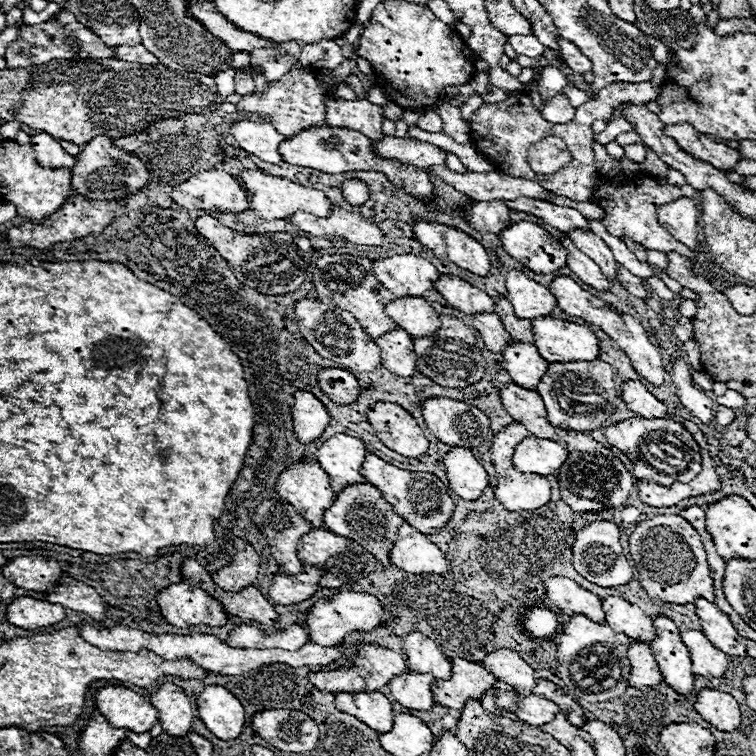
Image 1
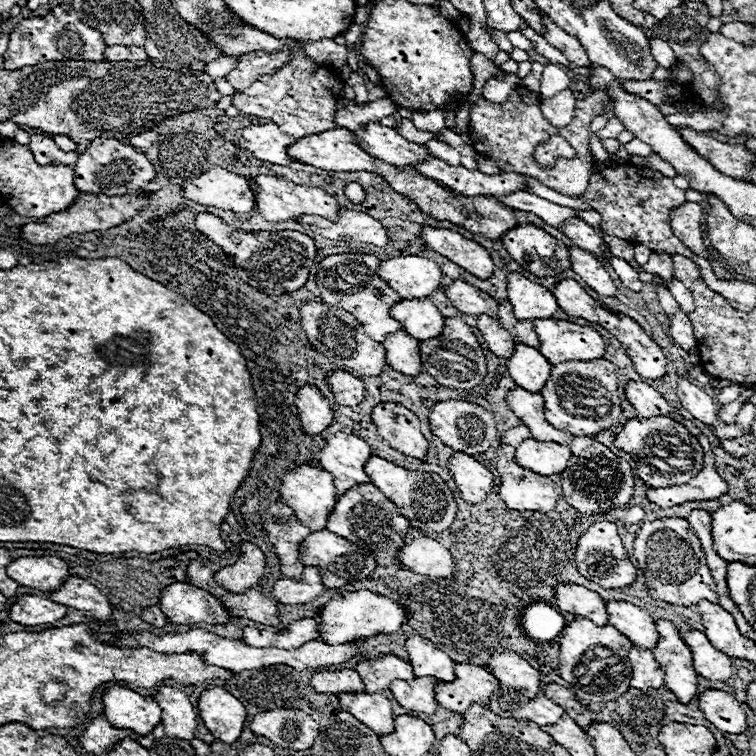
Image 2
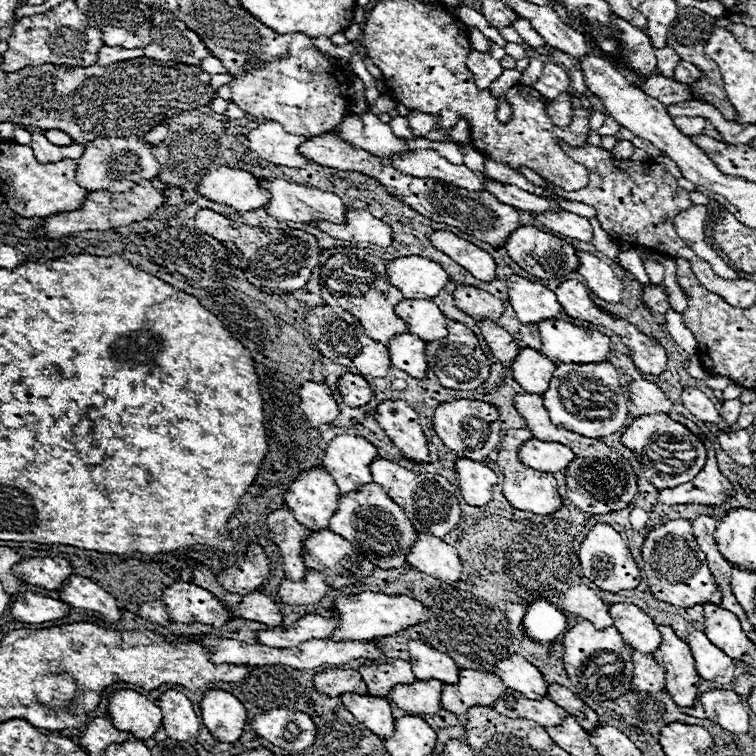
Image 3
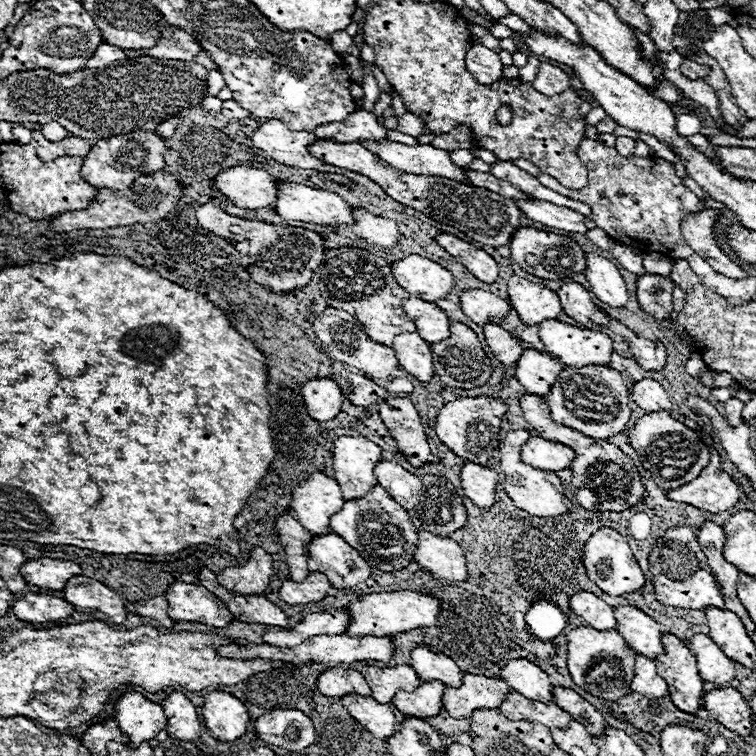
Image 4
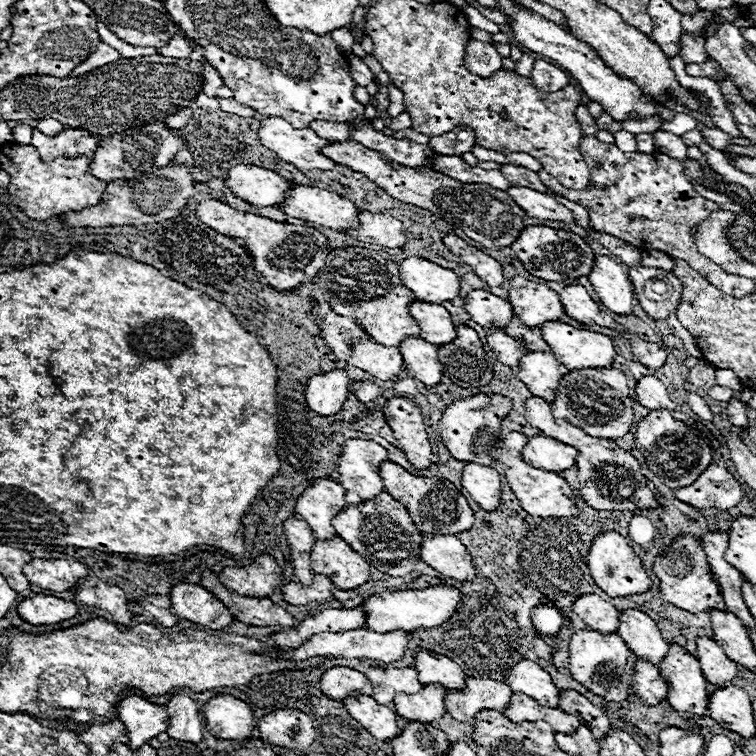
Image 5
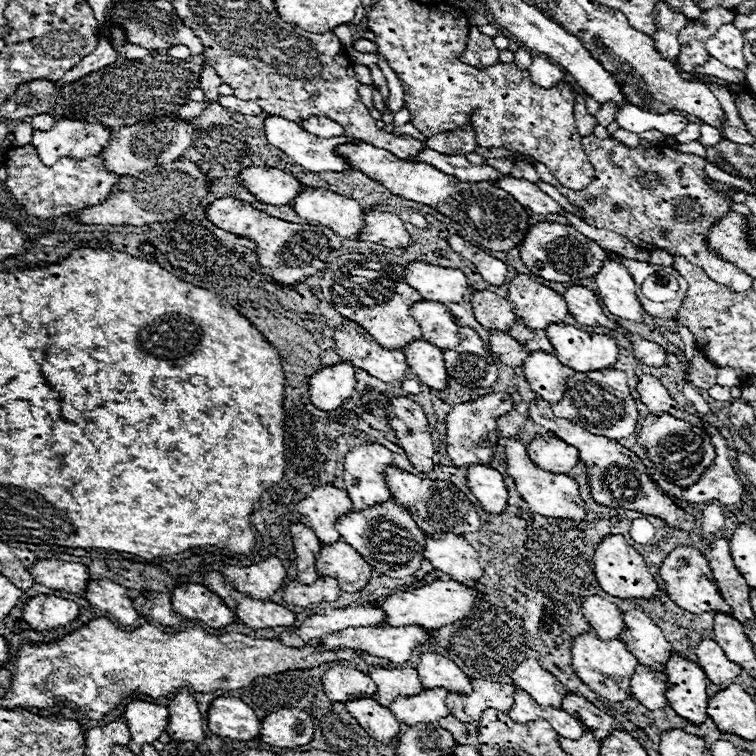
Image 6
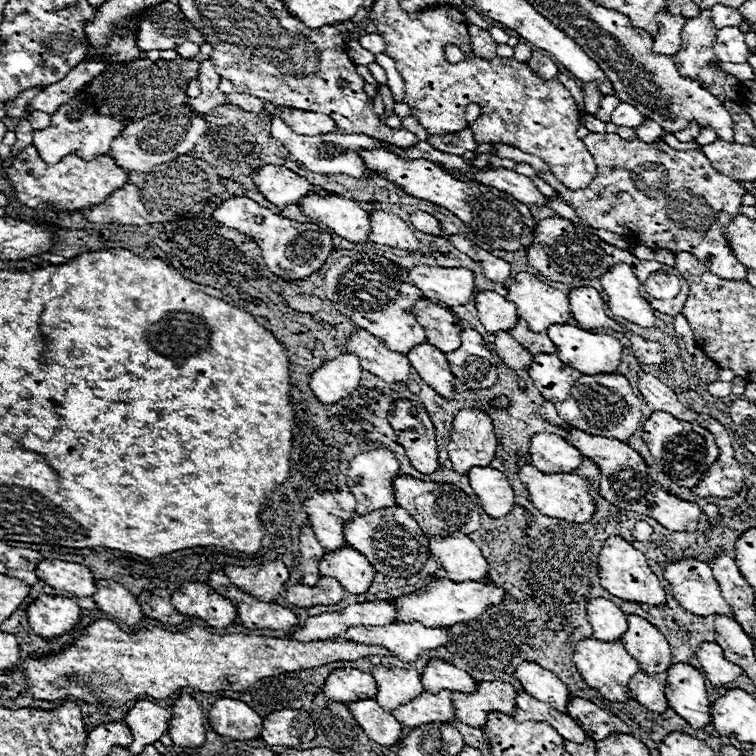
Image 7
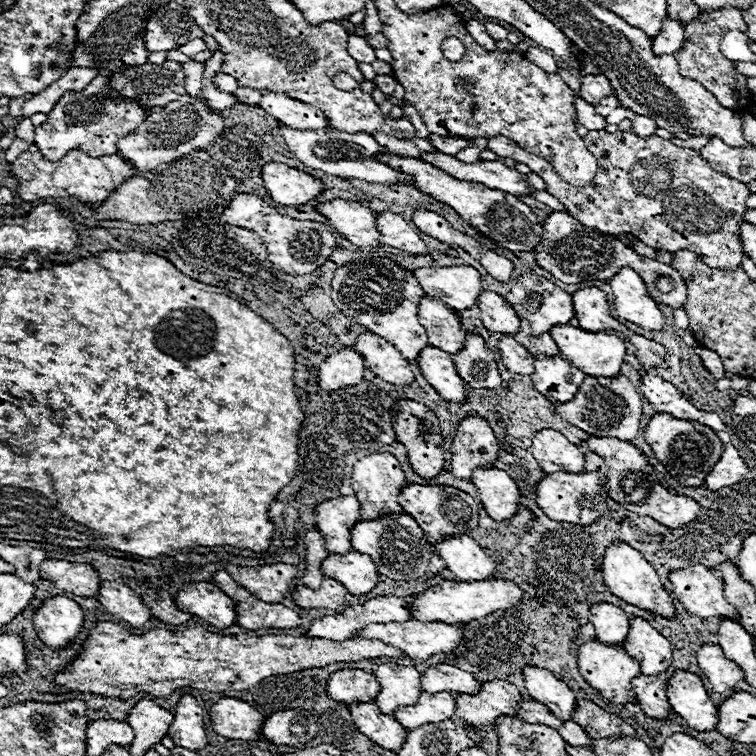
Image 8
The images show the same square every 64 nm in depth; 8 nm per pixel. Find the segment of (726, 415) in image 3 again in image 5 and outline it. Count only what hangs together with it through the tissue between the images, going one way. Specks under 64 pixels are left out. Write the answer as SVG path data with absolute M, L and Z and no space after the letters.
M732 398L726 406L726 414L728 414L728 420L734 424L734 426L748 426L748 412L746 412L746 406L742 400L736 400Z

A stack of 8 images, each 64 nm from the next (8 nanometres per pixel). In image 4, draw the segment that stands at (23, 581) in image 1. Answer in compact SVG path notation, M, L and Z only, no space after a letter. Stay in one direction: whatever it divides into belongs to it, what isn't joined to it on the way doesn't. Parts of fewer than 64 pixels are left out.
M36 558L28 560L20 568L20 576L34 586L46 590L62 590L66 580L82 574L82 568L70 560L54 560L54 558Z

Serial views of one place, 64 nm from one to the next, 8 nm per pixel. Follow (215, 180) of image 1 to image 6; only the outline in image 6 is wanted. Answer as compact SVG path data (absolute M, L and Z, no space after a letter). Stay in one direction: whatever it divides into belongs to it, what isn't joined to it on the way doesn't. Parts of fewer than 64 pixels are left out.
M250 166L240 170L238 184L254 194L258 202L272 206L290 204L302 190L302 184L294 176L264 166Z

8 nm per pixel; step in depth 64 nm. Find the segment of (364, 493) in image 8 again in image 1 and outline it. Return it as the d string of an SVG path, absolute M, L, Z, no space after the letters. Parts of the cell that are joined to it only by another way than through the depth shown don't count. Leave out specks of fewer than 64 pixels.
M334 434L316 452L316 460L330 476L330 486L334 492L346 488L346 484L364 482L360 468L364 462L364 442L346 434Z

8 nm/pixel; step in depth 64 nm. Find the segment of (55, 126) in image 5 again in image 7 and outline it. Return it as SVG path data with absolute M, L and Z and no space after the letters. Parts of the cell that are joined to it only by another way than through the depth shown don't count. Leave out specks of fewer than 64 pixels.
M32 112L28 116L28 120L30 120L34 130L44 130L50 126L50 114L44 114L44 112Z

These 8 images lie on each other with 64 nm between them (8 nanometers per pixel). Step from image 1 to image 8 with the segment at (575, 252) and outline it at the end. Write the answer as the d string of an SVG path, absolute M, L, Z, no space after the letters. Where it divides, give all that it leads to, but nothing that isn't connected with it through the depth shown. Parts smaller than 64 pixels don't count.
M620 268L606 284L612 290L616 316L630 320L644 330L662 330L664 316L654 298L646 294L646 284L632 268Z

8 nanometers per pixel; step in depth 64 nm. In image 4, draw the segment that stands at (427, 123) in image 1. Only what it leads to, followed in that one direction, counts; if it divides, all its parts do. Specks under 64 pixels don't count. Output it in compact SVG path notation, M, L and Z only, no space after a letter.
M406 114L398 118L398 130L399 132L406 132L410 136L422 136L426 132L426 126L424 126L424 120L416 114Z

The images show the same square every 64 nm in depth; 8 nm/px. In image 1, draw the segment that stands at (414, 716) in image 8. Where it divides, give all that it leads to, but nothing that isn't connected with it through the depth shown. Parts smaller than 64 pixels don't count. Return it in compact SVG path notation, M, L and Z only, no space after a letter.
M408 672L404 676L394 676L390 680L390 692L396 702L400 702L404 708L412 710L430 710L434 706L430 684L432 684L430 674L418 674L418 672Z

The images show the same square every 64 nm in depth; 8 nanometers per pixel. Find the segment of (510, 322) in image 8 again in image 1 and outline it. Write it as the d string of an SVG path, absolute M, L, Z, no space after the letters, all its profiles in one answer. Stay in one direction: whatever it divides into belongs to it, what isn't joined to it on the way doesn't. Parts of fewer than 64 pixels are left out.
M440 274L438 280L434 282L434 290L456 310L464 312L464 314L474 314L474 312L494 312L494 300L470 286L468 282L464 282L458 276L452 274Z

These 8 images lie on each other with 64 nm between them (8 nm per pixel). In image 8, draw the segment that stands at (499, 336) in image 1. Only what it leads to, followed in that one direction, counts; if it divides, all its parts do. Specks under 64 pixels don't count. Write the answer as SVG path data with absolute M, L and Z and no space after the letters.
M502 334L496 350L498 350L504 366L510 372L526 374L526 376L530 376L530 372L534 372L534 356L526 348L522 348L512 336Z

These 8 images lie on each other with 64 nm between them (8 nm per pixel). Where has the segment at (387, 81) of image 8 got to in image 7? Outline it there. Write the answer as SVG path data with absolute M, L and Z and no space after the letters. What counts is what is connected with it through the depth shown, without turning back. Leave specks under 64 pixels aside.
M378 84L378 88L380 94L383 96L385 114L389 117L394 112L392 92L390 88L388 88L388 85Z

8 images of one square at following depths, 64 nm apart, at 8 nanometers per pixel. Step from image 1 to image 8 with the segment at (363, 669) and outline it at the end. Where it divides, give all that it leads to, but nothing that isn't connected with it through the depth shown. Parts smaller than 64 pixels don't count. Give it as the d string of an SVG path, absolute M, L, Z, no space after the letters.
M380 664L374 670L374 676L380 682L380 692L376 696L376 704L386 714L392 714L398 706L414 704L422 692L420 672L412 666Z

